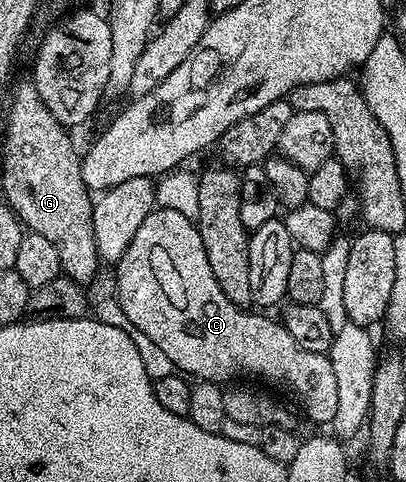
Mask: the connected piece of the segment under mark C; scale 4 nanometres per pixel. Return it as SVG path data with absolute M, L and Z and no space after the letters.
M159 207L153 209L150 215L146 215L146 219L142 219L142 227L134 231L134 239L130 239L125 253L115 263L114 270L114 297L119 301L122 311L126 311L126 319L130 319L130 323L134 323L134 327L138 327L138 331L142 331L142 335L146 335L146 339L154 343L154 347L160 348L181 374L192 379L217 383L232 383L237 379L257 377L258 380L265 381L260 382L265 386L277 385L278 388L293 393L300 400L300 405L310 420L327 424L334 419L338 390L329 354L298 347L290 331L286 331L279 320L271 321L260 314L263 312L249 311L230 303L230 299L222 295L222 287L218 287L214 271L210 271L210 259L206 259L206 247L202 247L202 235L196 229L193 218L182 215L182 211Z

